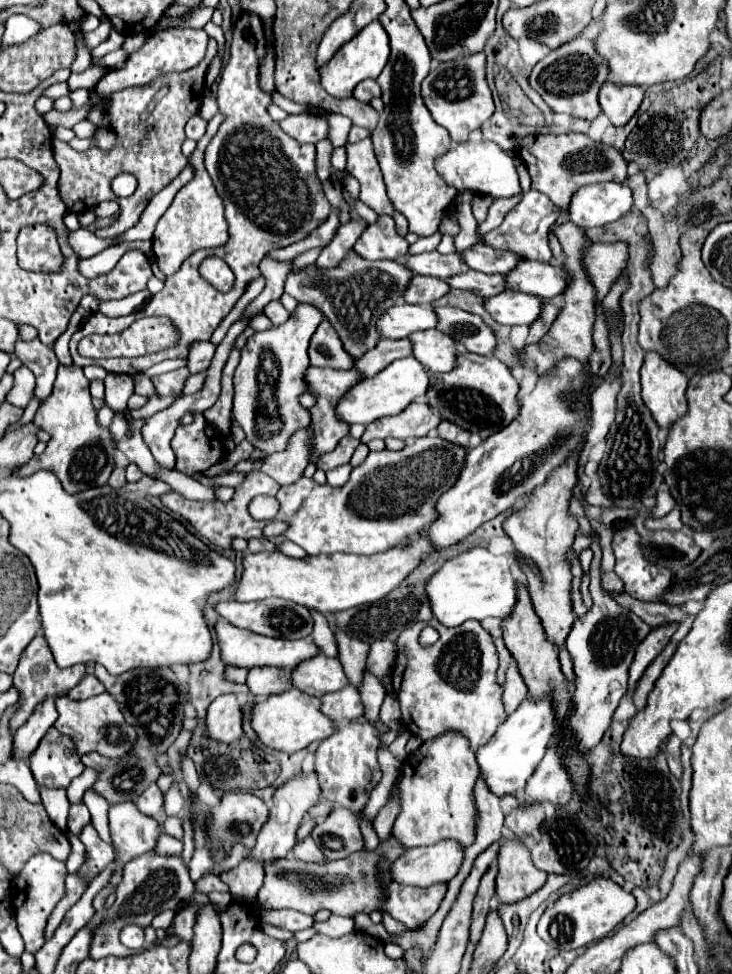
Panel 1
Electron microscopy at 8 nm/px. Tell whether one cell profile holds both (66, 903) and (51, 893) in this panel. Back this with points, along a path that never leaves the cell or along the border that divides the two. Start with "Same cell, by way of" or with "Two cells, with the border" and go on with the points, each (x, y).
Two cells, with the border (45, 942), (45, 929), (49, 917), (54, 911), (58, 902), (64, 897), (65, 879), (69, 875)

